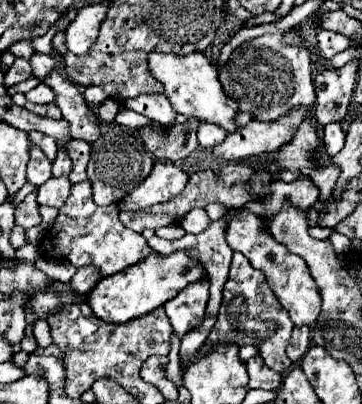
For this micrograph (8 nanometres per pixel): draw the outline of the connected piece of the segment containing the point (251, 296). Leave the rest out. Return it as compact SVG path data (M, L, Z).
M234 252L228 282L224 284L224 300L218 312L218 322L212 328L206 342L184 362L184 368L196 362L198 358L206 356L216 344L236 344L236 346L252 344L258 348L260 356L264 358L270 370L284 374L292 366L292 360L286 356L286 346L290 342L292 328L294 328L294 322L290 320L288 310L280 306L278 298L272 294L270 286L266 284L264 274L260 270L254 270L244 254Z

